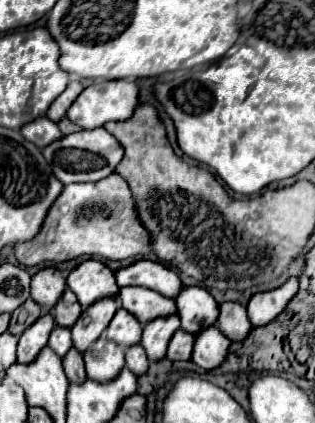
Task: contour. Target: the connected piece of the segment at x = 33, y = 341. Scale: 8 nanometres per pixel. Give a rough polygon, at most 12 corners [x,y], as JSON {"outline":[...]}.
{"outline":[[42,315],[18,341],[18,363],[36,361],[48,345],[54,319]]}

